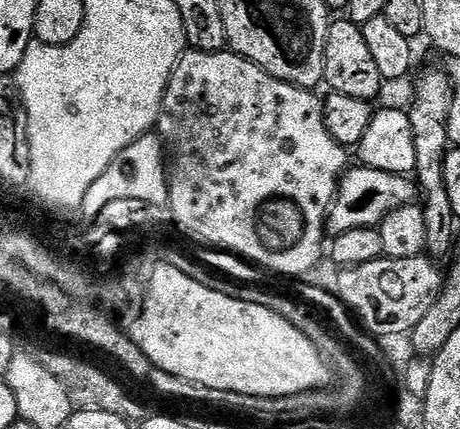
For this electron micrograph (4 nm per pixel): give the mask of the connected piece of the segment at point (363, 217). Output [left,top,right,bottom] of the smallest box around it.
[326,165,420,236]

